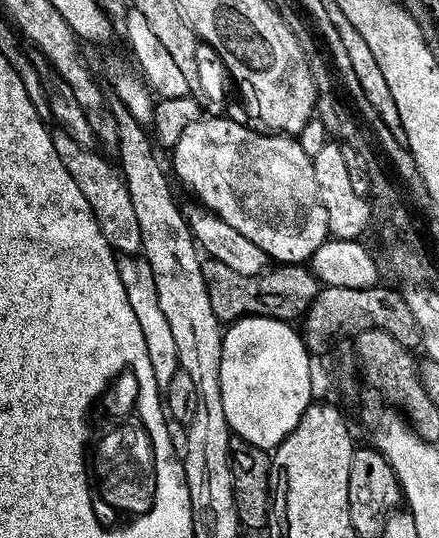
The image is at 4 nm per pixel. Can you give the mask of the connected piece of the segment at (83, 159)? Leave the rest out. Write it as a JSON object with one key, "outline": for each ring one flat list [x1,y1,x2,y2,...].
{"outline":[[57,130,52,137,52,144,70,177,82,189,86,201,92,206,92,212,96,214,96,220,100,222,102,233,117,252,141,250,140,230,138,229,138,217,134,217,134,205,130,201,130,193,122,178,121,172,115,166,112,167,100,155,95,155,95,150,78,145,74,137,67,135,65,131]]}

